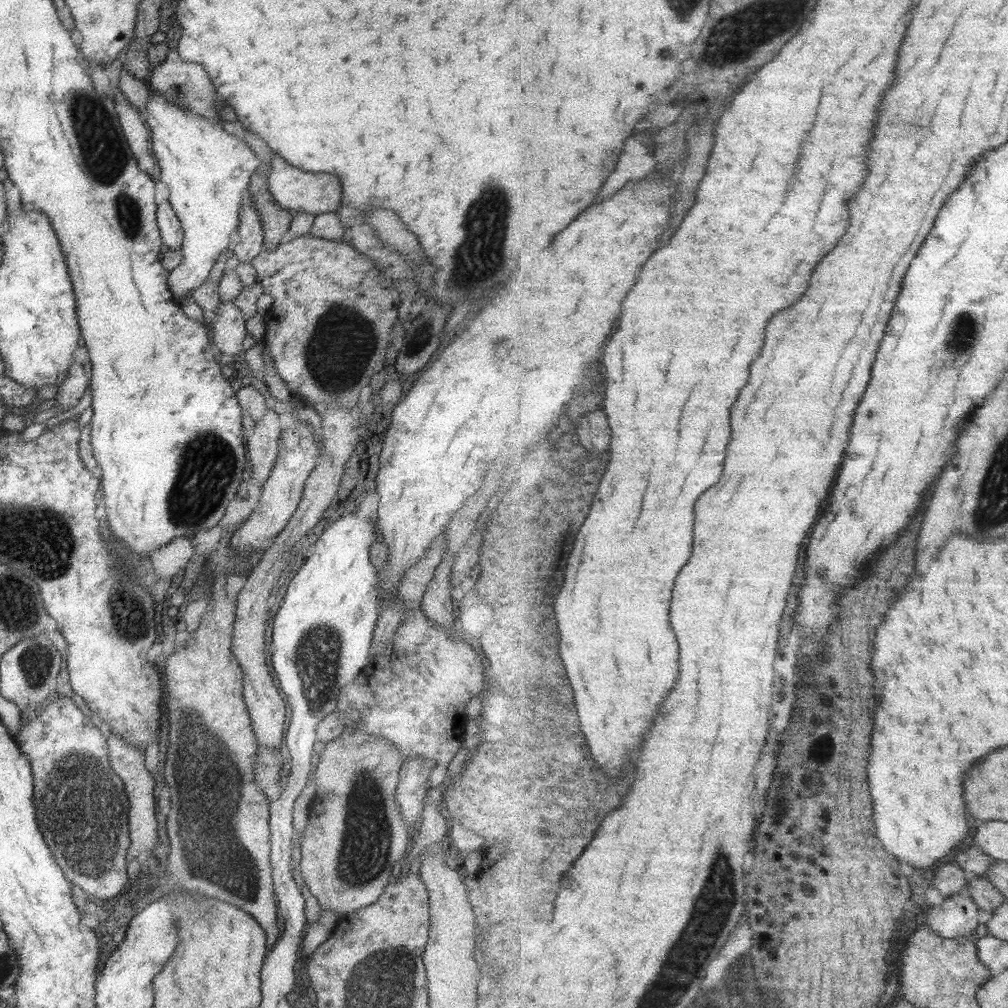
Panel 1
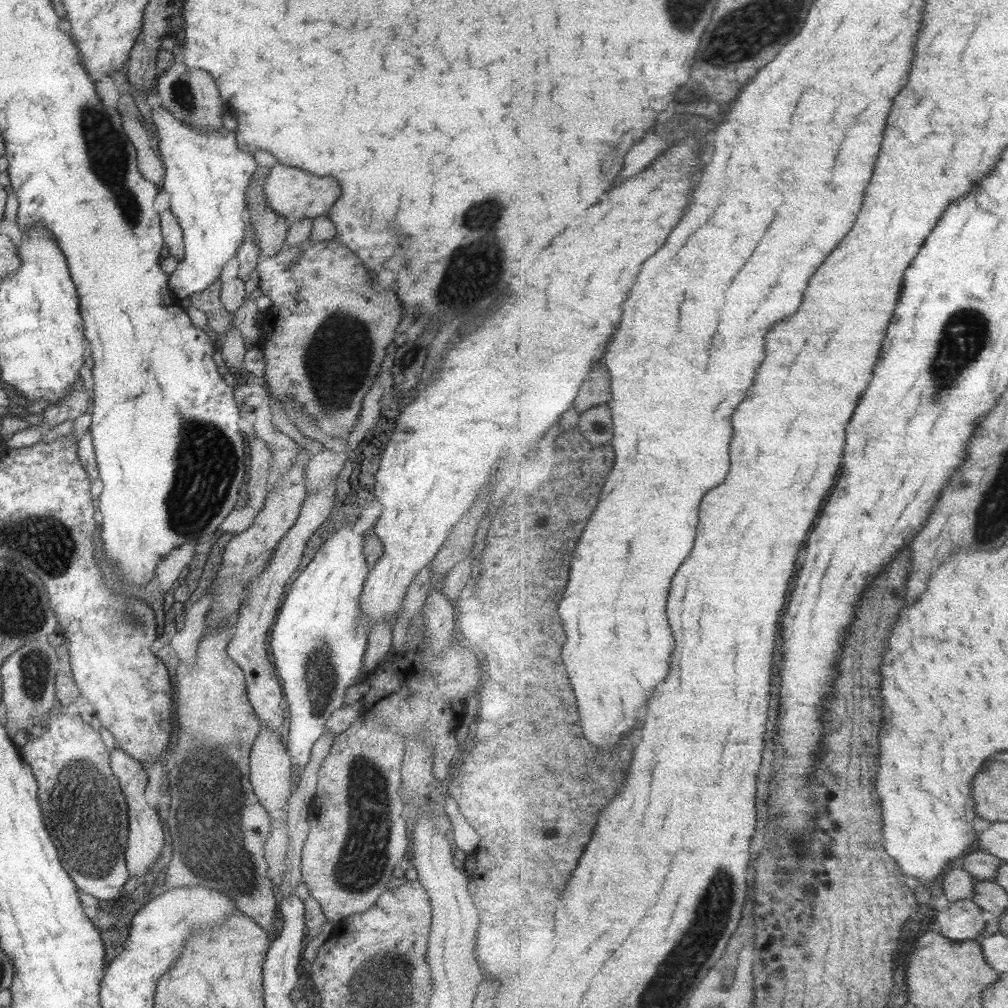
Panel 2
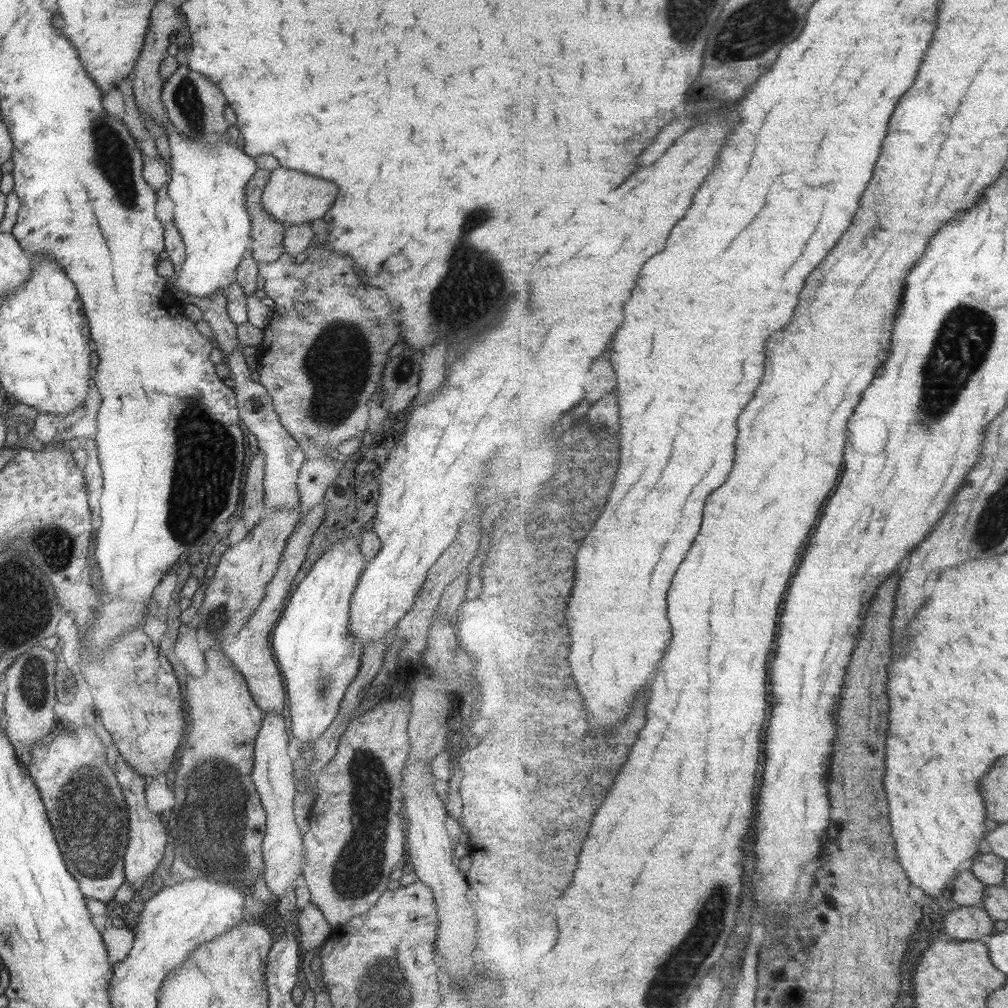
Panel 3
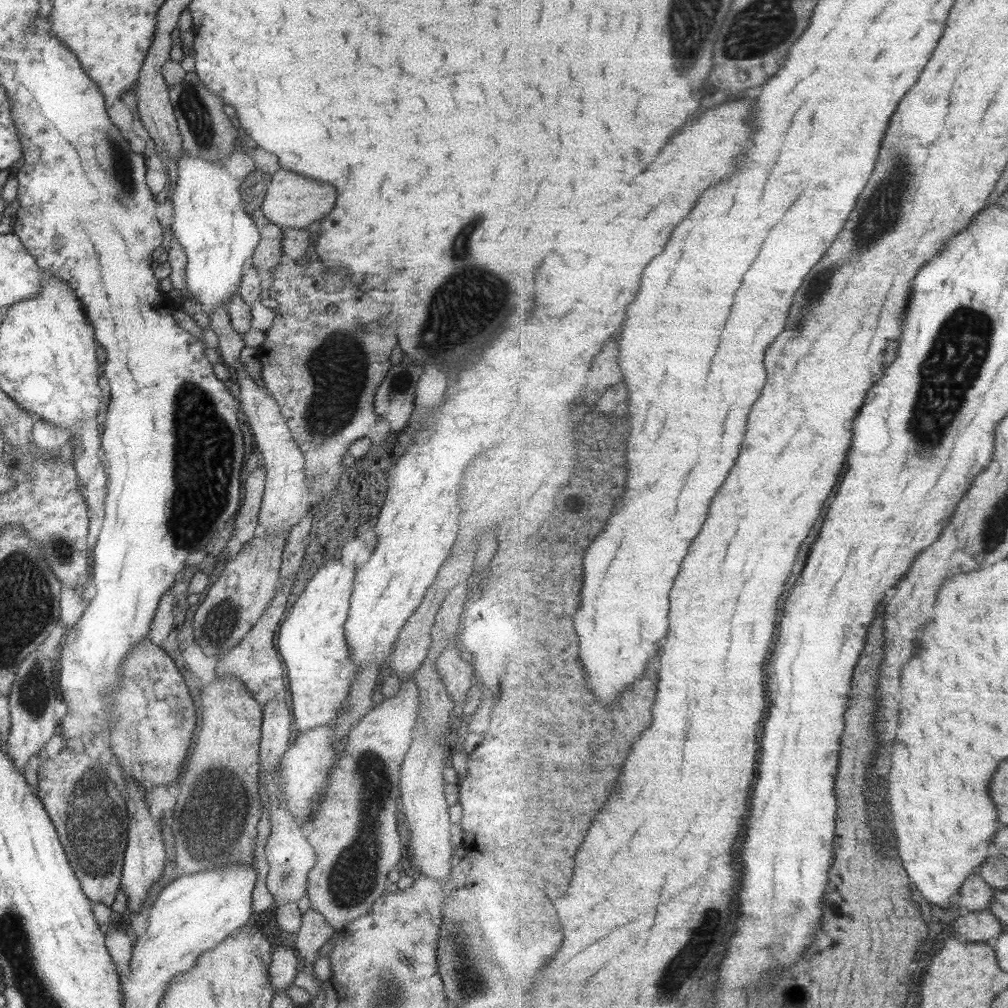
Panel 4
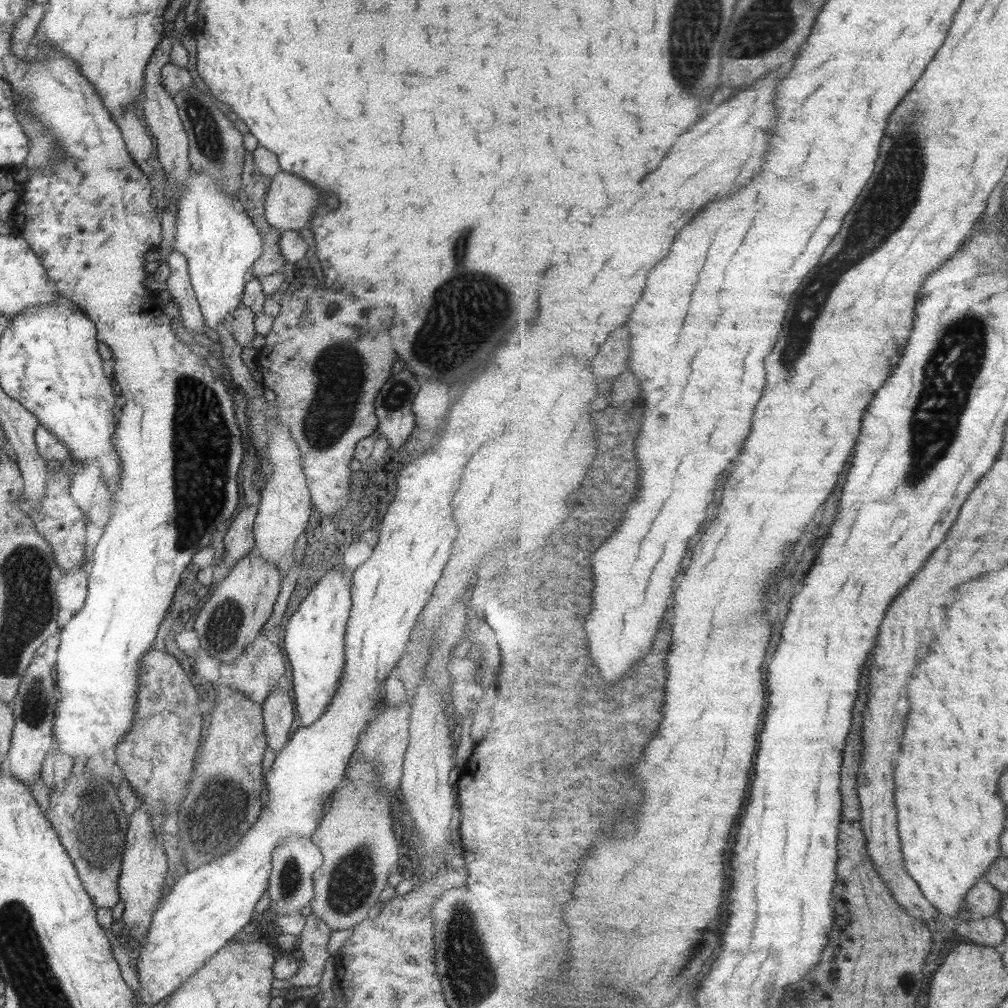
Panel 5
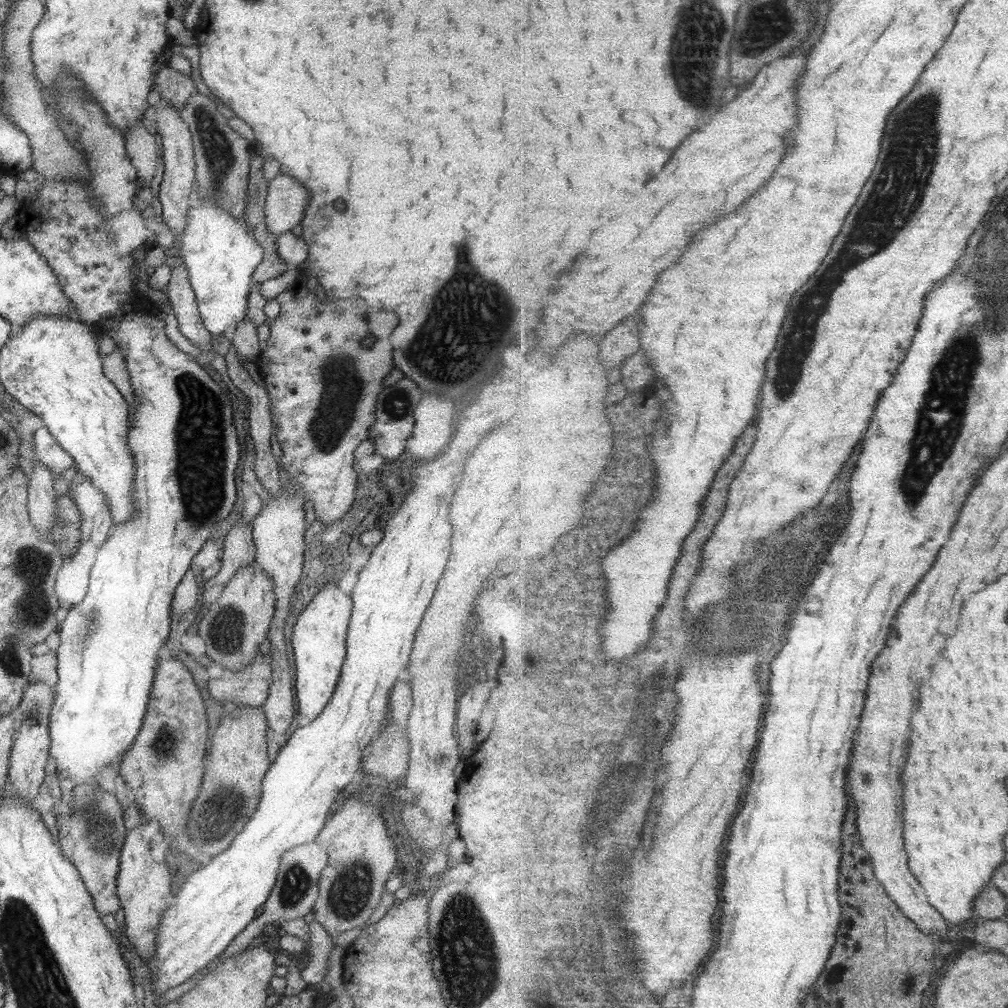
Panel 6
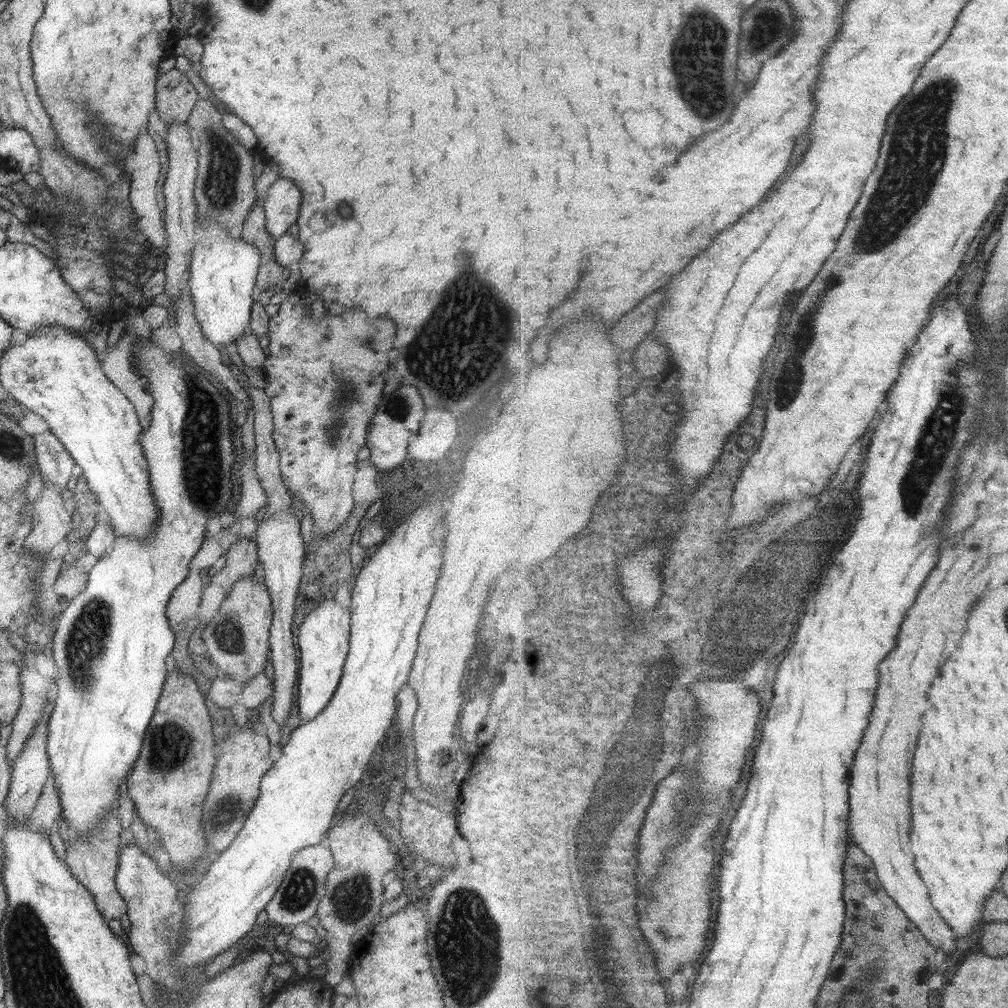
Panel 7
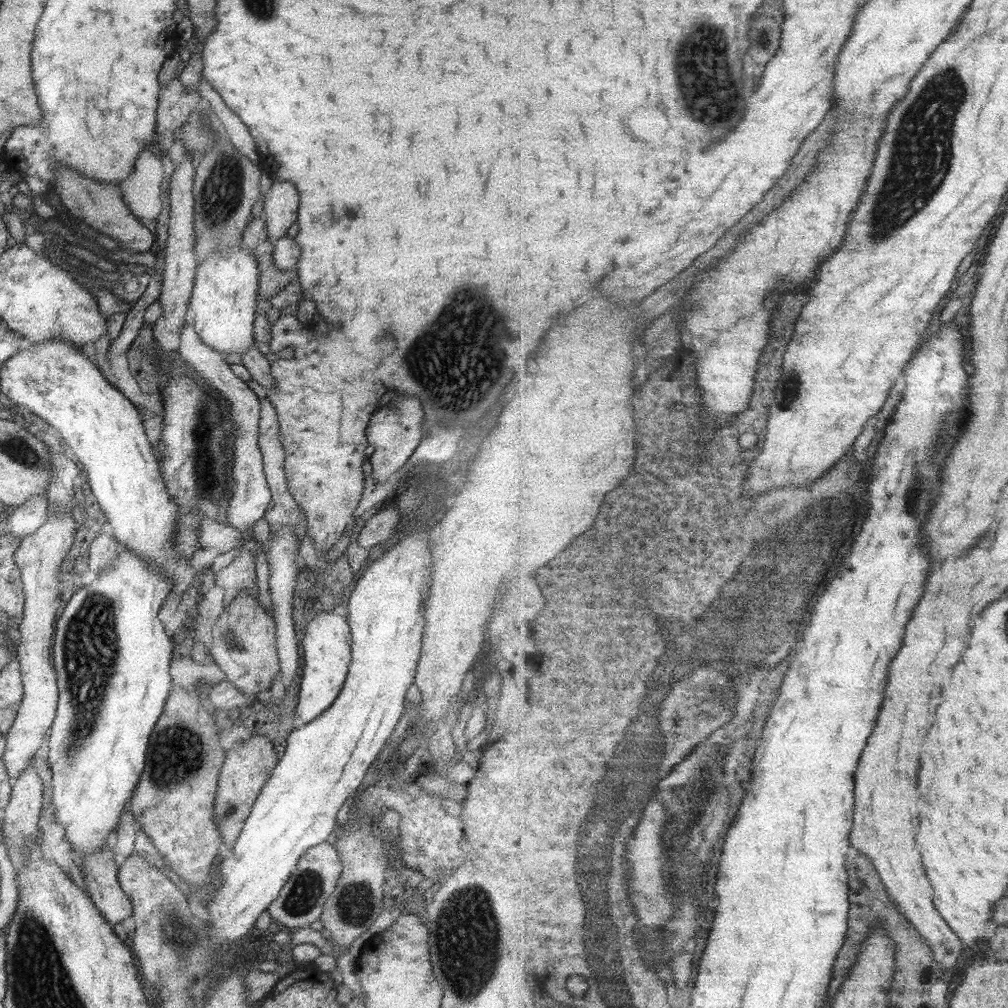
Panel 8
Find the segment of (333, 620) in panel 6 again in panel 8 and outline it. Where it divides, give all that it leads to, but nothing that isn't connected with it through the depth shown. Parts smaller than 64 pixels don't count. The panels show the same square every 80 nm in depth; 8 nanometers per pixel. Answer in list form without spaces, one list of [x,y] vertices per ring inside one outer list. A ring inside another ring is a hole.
[[[329,612],[316,614],[304,627],[304,667],[294,708],[295,724],[307,724],[331,706],[342,689],[351,662],[351,637],[345,617]]]

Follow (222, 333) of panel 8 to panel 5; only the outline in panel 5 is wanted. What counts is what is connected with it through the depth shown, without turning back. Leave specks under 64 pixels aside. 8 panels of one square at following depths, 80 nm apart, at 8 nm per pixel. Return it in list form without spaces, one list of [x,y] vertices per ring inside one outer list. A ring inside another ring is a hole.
[[[190,170],[179,196],[178,210],[175,213],[176,233],[171,249],[185,257],[190,285],[204,324],[214,328],[220,322],[227,321],[229,314],[233,314],[241,305],[245,283],[250,277],[253,263],[262,255],[263,243],[257,227],[240,208],[237,200],[222,192],[210,176],[198,170]]]

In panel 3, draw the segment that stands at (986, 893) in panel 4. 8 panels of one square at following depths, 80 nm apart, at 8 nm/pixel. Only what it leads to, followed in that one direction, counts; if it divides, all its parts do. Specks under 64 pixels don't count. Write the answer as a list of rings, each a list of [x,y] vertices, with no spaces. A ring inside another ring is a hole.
[[[969,867],[963,868],[951,886],[952,900],[962,906],[984,907],[986,884]]]

